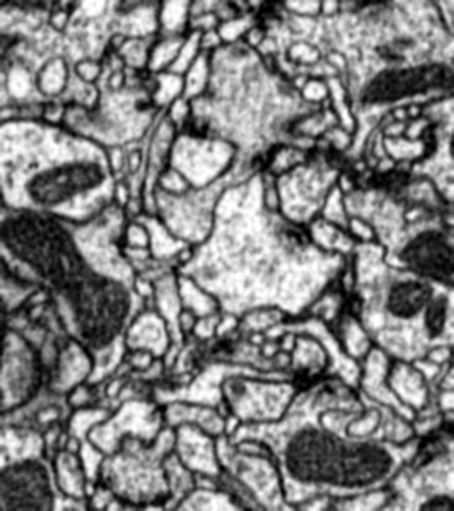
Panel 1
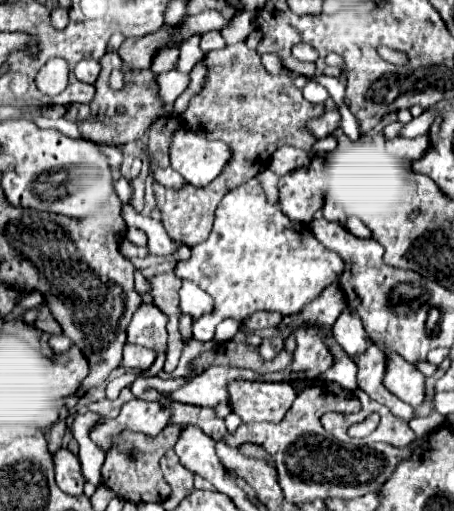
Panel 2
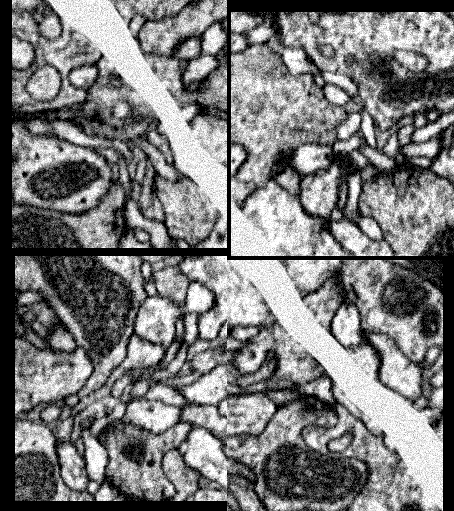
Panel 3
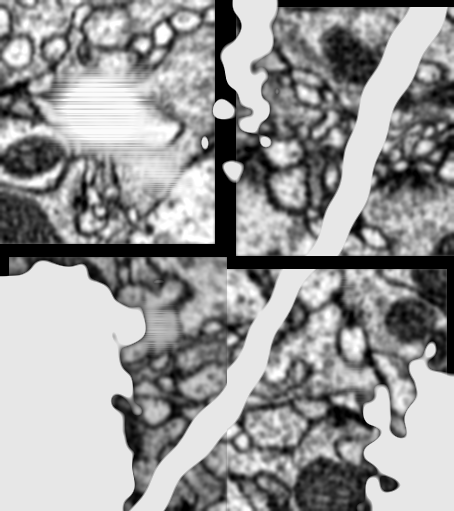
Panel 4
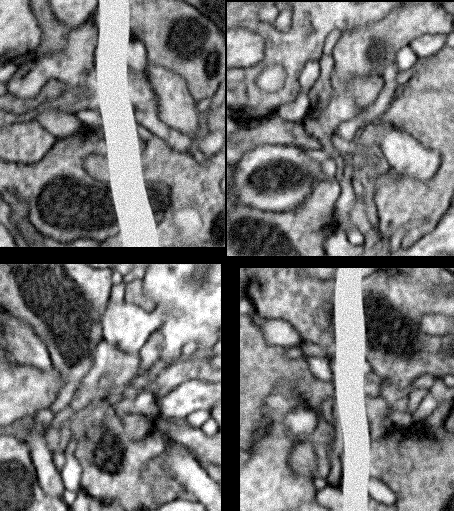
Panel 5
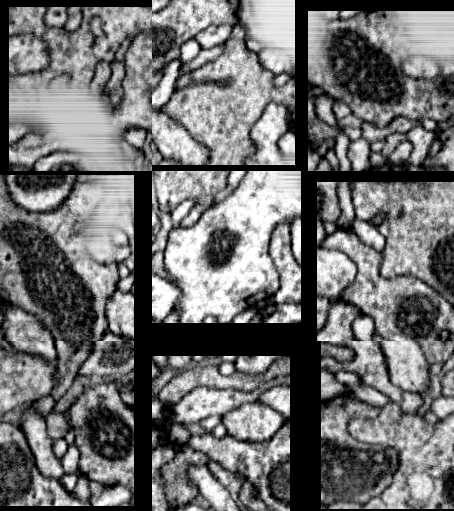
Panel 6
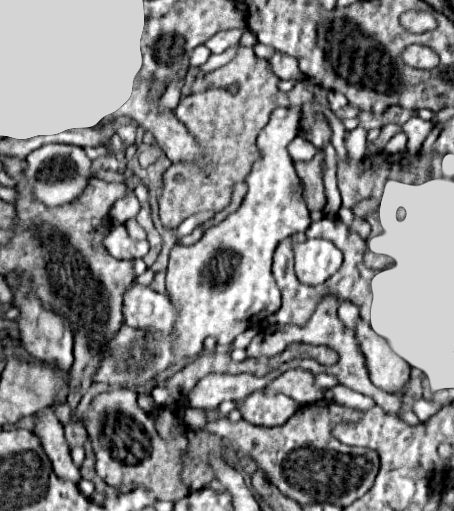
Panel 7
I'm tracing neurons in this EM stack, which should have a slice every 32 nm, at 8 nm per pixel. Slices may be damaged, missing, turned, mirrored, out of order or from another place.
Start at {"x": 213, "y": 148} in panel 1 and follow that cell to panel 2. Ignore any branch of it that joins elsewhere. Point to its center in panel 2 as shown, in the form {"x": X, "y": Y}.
{"x": 200, "y": 161}

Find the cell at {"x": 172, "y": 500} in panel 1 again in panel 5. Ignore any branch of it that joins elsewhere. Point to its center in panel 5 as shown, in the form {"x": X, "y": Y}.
{"x": 164, "y": 486}

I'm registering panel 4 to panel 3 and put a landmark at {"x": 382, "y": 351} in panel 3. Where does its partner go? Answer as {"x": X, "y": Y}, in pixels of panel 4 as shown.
{"x": 391, "y": 375}

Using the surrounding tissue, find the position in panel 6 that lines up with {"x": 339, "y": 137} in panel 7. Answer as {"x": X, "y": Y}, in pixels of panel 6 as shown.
{"x": 343, "y": 147}

